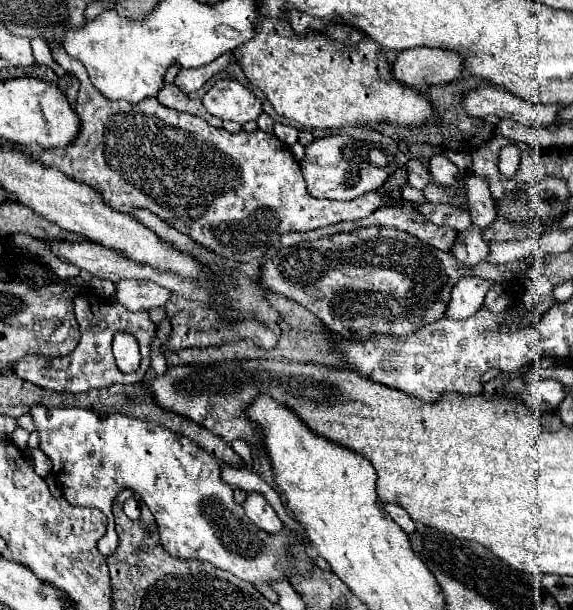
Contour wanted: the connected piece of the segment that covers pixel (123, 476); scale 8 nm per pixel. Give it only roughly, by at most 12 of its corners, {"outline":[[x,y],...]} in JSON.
{"outline":[[33,406],[63,498],[145,504],[171,558],[251,584],[309,572],[267,536],[221,464],[153,422]]}

